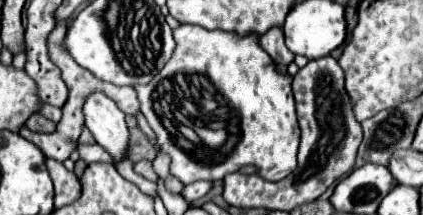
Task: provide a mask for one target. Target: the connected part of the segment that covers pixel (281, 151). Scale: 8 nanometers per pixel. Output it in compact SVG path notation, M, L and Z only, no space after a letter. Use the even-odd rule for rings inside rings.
M179 25L173 31L173 37L177 47L163 71L157 73L157 77L149 85L135 87L141 101L141 113L153 129L159 149L171 157L171 173L179 177L185 185L201 179L217 181L229 173L239 171L245 165L257 167L257 173L267 181L281 181L289 173L293 173L297 169L297 149L301 131L295 115L291 77L287 73L277 71L271 57L261 49L259 35L249 33L241 37L231 31L209 31L201 25ZM179 71L185 71L185 75L201 75L199 79L203 83L203 89L211 97L215 97L215 111L219 111L219 117L223 117L223 129L229 133L221 151L213 151L211 163L201 163L193 155L183 151L153 111L153 91L161 83L161 79L171 79Z

